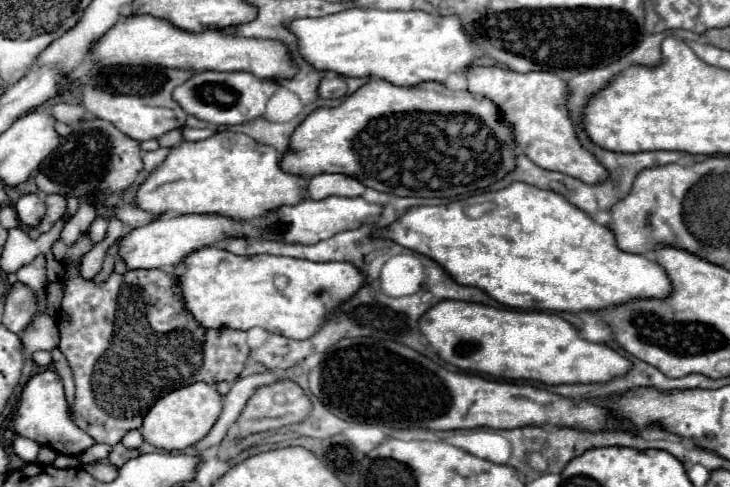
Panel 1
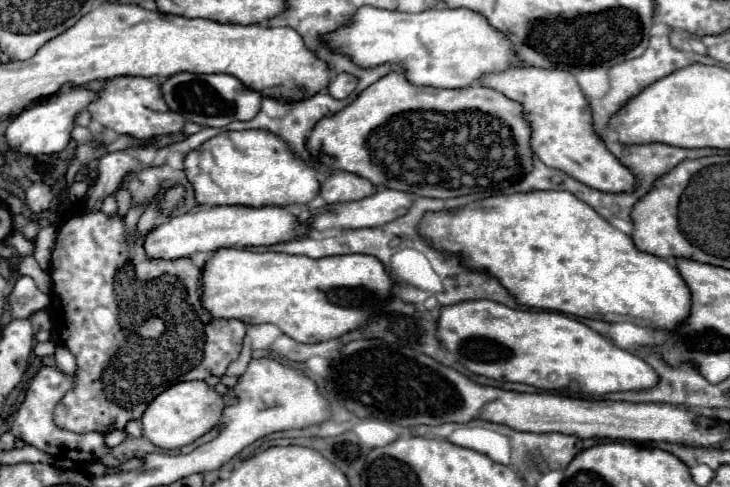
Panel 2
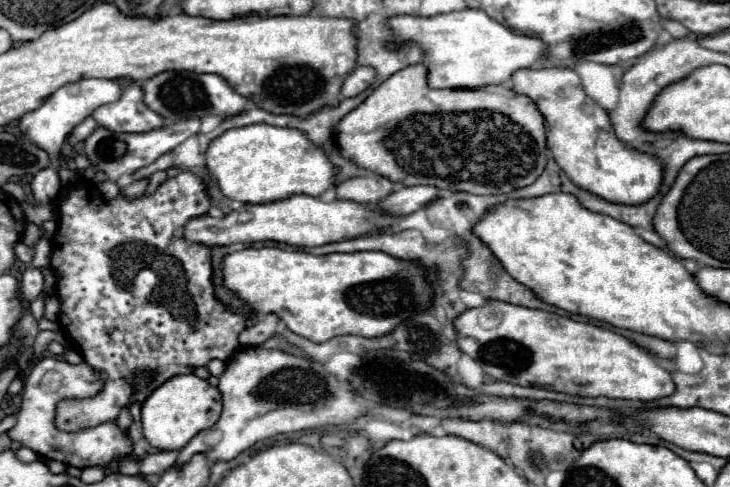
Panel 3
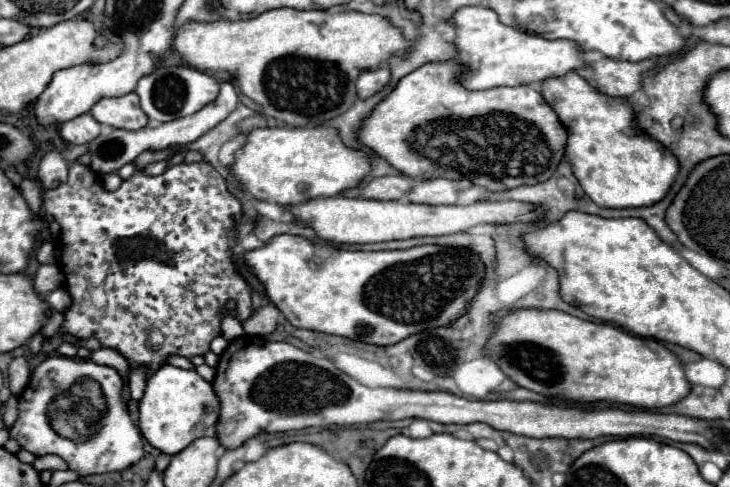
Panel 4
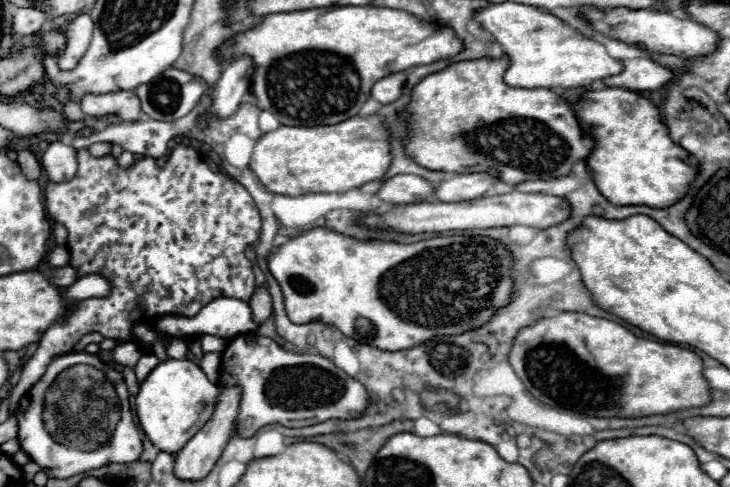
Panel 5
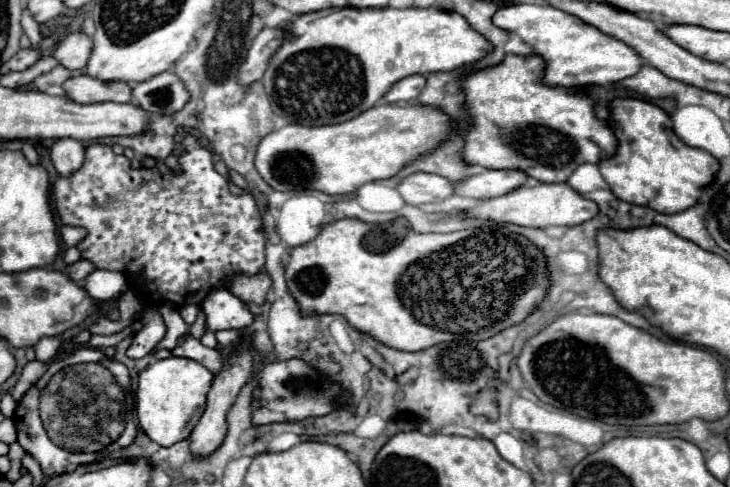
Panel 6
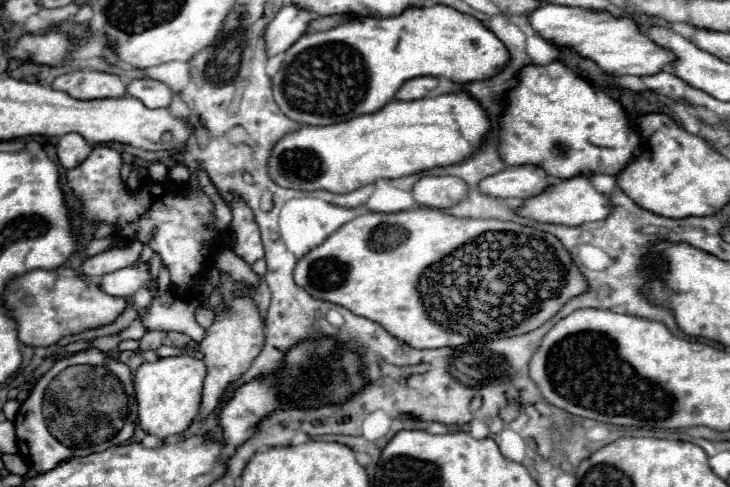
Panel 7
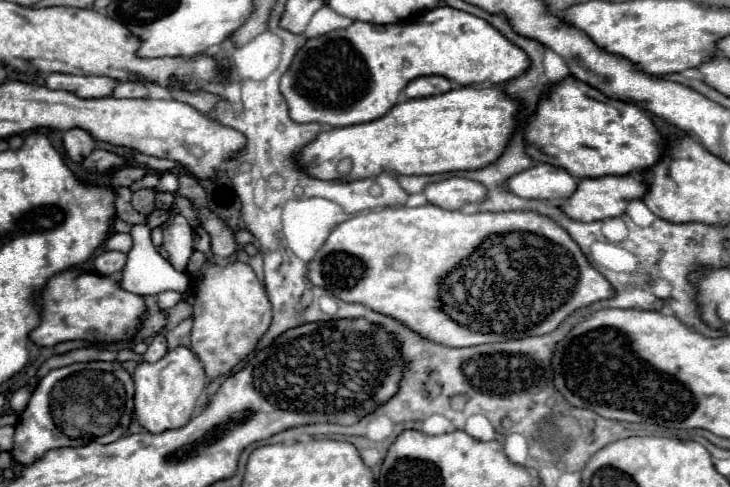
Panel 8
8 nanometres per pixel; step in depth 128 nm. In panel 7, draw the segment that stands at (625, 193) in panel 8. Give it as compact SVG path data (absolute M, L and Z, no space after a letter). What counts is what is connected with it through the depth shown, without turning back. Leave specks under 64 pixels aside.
M574 176L568 180L552 180L550 186L536 194L522 200L522 204L514 210L518 216L528 218L540 224L562 224L562 226L580 226L584 222L604 220L610 214L610 198L590 186L590 182L582 176Z

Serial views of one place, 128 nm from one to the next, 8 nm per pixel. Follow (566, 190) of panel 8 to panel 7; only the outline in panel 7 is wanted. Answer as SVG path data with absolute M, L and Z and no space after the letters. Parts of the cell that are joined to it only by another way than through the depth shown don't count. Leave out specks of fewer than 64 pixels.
M532 165L504 168L498 174L480 180L478 190L494 198L528 198L542 192L548 186L542 168Z

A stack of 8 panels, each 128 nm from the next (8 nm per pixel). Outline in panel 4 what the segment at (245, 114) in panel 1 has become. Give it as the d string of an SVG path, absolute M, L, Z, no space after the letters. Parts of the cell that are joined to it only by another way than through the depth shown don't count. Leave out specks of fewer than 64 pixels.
M158 66L152 74L140 78L136 90L140 96L140 106L148 114L148 118L158 122L170 122L176 118L190 116L204 106L212 104L220 94L220 82L204 72L196 72L188 66Z

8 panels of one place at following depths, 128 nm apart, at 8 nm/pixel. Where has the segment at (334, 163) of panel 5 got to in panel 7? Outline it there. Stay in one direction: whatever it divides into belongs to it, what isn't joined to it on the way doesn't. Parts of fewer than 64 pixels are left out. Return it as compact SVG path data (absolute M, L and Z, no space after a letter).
M466 92L412 102L392 100L374 114L332 126L300 126L288 132L272 148L268 176L284 188L346 194L380 178L400 178L434 166L456 164L480 146L488 128L486 112Z

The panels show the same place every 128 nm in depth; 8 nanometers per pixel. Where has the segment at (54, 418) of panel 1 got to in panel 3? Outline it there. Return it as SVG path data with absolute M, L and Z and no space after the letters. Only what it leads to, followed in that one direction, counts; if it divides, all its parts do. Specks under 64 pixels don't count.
M42 358L30 372L24 392L22 392L22 406L18 412L18 422L12 430L8 430L8 436L28 448L32 448L36 454L48 458L48 460L58 460L66 462L70 466L86 468L86 466L106 466L114 460L114 456L126 456L132 450L132 444L128 436L112 424L100 424L94 428L89 428L70 434L58 430L54 426L54 410L56 404L62 398L84 398L84 396L94 396L100 392L100 384L104 384L104 376L100 372L88 368L88 364L80 362L76 366L64 362L64 360L54 360L54 358Z

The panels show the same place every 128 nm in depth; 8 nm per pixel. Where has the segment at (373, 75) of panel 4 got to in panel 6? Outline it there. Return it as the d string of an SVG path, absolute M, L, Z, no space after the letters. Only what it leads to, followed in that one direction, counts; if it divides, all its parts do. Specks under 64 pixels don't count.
M414 74L414 76L406 76L402 80L398 80L384 96L382 100L388 102L388 104L402 104L402 102L412 102L420 90L424 88L424 82L426 78L420 76L420 74Z

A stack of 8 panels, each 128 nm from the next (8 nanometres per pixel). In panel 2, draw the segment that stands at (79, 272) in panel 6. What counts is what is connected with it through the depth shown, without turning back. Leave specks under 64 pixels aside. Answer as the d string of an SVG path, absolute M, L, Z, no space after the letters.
M20 276L14 284L12 294L8 296L8 304L10 304L12 318L24 320L24 318L30 318L34 312L50 306L50 296L40 292L32 278Z

